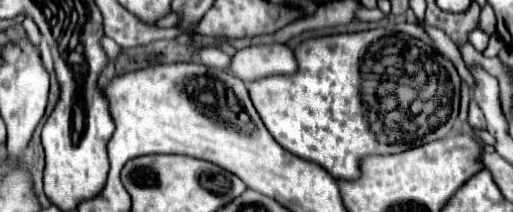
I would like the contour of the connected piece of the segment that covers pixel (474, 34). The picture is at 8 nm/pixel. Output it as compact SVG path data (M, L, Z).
M476 27L476 29L472 29L472 31L470 31L468 41L474 45L474 49L476 49L476 51L484 51L484 49L488 47L490 33L486 33L486 31L482 31L480 27Z

